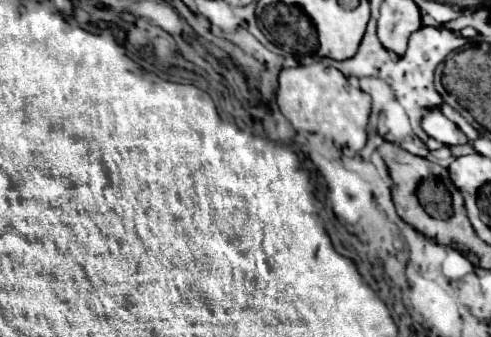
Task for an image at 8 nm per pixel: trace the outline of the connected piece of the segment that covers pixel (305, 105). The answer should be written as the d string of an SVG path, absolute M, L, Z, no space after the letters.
M323 63L297 65L289 69L281 69L279 73L279 89L277 89L277 105L283 113L293 113L307 121L313 131L321 135L331 135L341 145L359 151L367 141L367 121L371 109L371 97L359 89L355 89L347 77L335 67L325 67Z

